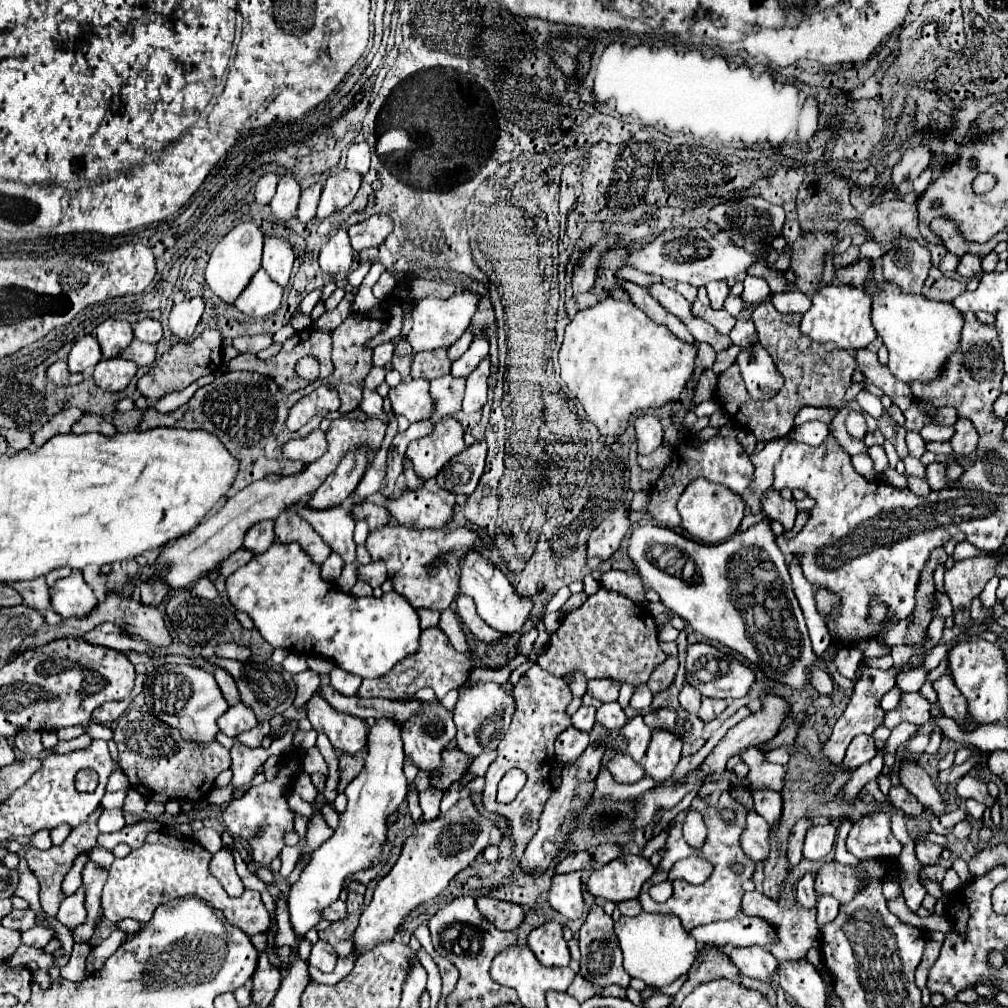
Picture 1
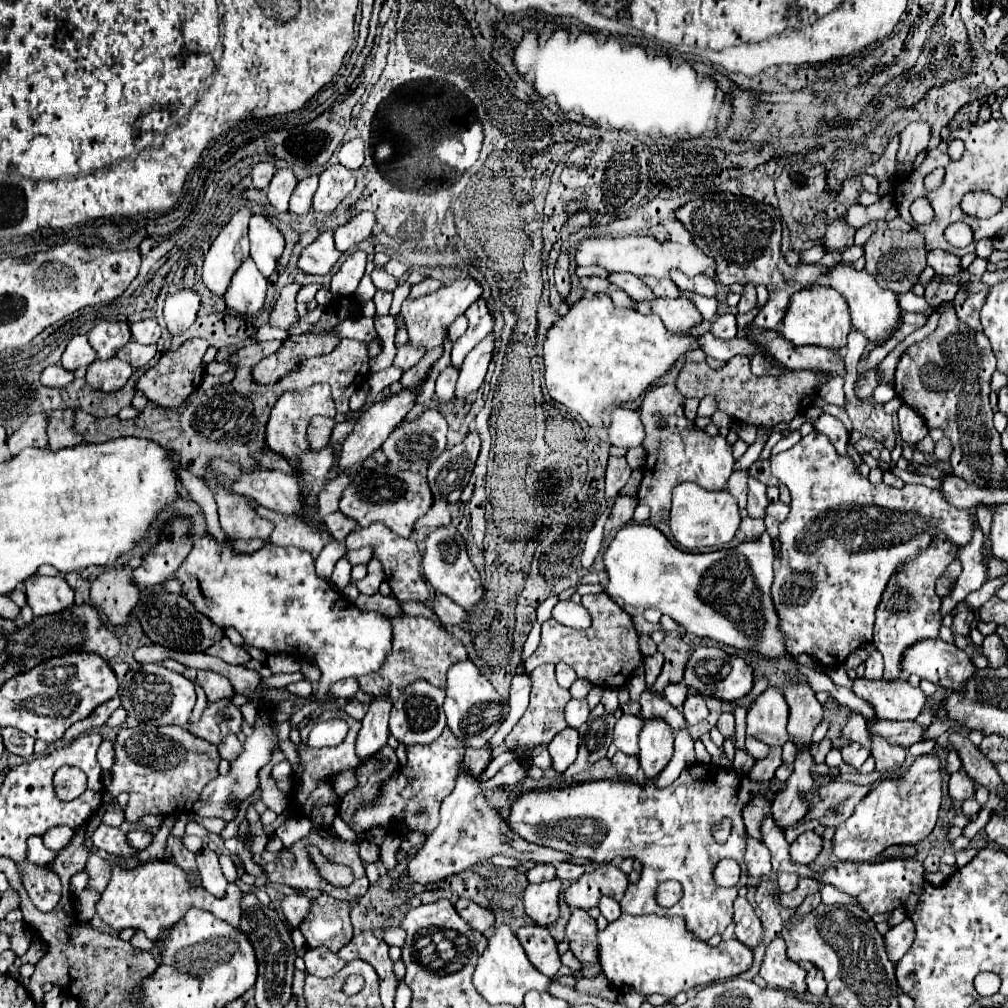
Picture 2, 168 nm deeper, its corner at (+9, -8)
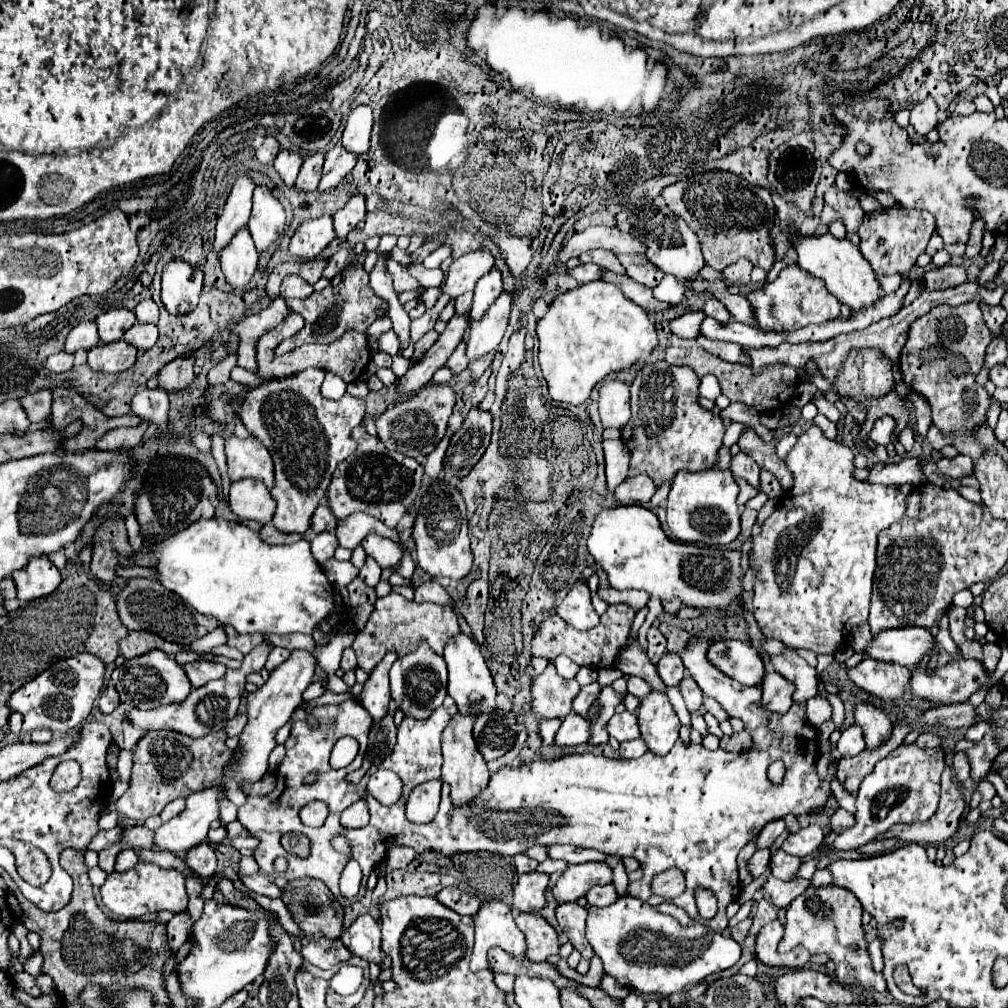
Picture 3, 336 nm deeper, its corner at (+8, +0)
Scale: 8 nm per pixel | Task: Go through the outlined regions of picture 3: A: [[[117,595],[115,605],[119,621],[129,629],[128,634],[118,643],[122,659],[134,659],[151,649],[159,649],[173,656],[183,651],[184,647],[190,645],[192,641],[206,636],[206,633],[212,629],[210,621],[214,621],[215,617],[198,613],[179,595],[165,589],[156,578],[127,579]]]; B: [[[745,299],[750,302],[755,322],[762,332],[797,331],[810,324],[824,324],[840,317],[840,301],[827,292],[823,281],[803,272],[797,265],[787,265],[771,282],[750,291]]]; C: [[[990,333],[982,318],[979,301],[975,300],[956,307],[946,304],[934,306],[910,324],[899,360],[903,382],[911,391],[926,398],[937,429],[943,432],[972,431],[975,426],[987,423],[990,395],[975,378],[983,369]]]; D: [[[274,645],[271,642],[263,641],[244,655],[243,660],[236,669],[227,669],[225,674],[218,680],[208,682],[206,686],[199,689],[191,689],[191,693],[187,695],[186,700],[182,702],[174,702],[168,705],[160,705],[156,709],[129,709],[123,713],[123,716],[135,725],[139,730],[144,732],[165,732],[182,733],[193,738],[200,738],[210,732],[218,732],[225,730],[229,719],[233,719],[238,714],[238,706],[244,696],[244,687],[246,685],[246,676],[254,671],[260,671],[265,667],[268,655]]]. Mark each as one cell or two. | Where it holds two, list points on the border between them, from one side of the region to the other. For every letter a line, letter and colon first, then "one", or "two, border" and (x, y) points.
A: two, border (129, 632), (131, 630), (153, 632), (183, 647)
B: one
C: one
D: one

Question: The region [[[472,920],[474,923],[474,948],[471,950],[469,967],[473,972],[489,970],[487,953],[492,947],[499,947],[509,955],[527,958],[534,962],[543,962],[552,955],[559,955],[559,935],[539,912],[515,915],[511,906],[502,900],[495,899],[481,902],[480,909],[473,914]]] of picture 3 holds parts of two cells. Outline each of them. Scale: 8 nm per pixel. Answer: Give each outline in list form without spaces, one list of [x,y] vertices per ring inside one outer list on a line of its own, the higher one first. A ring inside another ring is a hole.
[[[502,900],[481,902],[480,909],[472,917],[474,948],[469,963],[471,971],[489,970],[487,953],[492,947],[525,958],[526,942],[516,926],[515,916],[513,908]]]
[[[539,912],[519,913],[515,916],[515,922],[525,938],[525,958],[543,962],[552,955],[559,955],[559,935]]]

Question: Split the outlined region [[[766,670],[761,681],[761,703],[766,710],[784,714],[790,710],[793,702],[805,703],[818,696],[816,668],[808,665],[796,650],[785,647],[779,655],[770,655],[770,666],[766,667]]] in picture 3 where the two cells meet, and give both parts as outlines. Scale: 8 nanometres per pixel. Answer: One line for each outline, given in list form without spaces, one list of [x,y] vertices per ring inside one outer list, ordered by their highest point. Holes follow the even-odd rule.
[[[783,648],[779,655],[770,655],[770,667],[795,686],[793,702],[805,703],[818,696],[816,668],[812,668],[796,650]]]
[[[770,666],[766,667],[766,670],[763,681],[761,681],[763,689],[761,703],[768,711],[784,714],[793,705],[794,683],[782,677]]]

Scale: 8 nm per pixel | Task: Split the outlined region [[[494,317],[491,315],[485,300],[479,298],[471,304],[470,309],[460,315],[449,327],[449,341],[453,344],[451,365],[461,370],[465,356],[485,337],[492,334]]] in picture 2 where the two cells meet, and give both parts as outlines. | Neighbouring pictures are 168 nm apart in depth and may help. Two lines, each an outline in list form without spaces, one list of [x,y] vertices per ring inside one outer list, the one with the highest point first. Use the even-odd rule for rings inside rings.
[[[479,298],[465,311],[468,319],[468,329],[465,334],[453,344],[451,351],[451,365],[453,369],[461,370],[465,356],[478,345],[485,337],[492,334],[494,317],[491,315],[485,300]]]
[[[460,315],[458,319],[456,319],[453,324],[451,324],[451,327],[449,327],[449,341],[452,344],[456,344],[456,341],[465,334],[465,331],[467,331],[467,329],[468,319],[464,315]]]

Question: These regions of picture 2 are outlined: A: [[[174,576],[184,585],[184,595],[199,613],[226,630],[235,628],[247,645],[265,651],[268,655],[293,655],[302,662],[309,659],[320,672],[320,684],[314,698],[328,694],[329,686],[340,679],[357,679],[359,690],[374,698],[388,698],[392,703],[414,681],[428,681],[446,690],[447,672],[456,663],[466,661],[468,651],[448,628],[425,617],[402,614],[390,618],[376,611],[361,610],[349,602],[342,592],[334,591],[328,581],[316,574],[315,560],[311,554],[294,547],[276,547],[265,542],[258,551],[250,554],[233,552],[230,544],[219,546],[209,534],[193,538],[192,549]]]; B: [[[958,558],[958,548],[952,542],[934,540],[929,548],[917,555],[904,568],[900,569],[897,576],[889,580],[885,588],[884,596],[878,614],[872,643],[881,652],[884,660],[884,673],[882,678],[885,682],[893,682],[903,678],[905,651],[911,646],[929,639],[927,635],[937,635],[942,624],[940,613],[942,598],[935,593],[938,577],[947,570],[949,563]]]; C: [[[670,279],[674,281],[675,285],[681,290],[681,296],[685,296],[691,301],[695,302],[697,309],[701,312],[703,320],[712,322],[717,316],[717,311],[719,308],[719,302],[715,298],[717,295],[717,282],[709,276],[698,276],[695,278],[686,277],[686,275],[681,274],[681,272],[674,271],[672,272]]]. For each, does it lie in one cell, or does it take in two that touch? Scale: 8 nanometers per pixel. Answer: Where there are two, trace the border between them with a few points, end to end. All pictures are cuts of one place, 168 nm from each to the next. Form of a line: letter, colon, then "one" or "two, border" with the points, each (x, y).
A: two, border (390, 618), (392, 624), (391, 651), (376, 671), (369, 672), (357, 679)
B: one
C: two, border (681, 290), (698, 295), (714, 298)

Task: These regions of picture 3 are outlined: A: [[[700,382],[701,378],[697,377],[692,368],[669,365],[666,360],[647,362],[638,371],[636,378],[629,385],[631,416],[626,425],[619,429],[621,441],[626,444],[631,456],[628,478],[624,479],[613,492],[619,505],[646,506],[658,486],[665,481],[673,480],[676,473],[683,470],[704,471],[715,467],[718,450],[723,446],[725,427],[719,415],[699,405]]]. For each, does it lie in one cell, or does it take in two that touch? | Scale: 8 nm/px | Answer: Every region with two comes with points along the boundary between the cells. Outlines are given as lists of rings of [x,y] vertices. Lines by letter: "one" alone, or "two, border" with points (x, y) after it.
A: two, border (628, 478), (635, 474), (644, 473), (649, 476), (657, 487)

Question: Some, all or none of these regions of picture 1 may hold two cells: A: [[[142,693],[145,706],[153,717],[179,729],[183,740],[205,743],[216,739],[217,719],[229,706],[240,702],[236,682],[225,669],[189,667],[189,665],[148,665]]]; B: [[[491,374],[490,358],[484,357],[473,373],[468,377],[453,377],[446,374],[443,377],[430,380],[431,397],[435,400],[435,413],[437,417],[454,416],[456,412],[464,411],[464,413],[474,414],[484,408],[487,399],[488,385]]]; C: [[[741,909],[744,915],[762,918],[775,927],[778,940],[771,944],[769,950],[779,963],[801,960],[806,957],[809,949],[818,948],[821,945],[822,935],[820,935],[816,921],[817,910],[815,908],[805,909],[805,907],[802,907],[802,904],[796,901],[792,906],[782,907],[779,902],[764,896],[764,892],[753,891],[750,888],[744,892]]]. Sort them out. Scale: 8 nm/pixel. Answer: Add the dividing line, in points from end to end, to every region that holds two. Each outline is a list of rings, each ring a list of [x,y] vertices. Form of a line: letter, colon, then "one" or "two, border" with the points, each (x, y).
A: two, border (211, 670), (221, 695), (228, 706)
B: two, border (465, 378), (463, 394), (461, 409)
C: one

